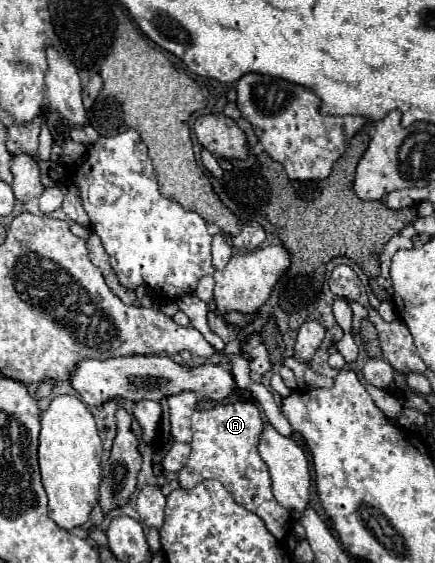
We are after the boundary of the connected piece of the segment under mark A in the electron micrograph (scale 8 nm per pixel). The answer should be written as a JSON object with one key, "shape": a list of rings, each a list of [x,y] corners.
{"shape":[[[247,400],[217,404],[211,410],[197,410],[193,414],[191,426],[191,456],[187,464],[179,470],[181,488],[195,488],[205,478],[215,478],[229,490],[237,504],[257,514],[277,540],[285,540],[285,536],[291,532],[293,518],[281,504],[277,504],[271,492],[271,478],[267,466],[257,452],[259,434],[263,430],[259,408]]]}

